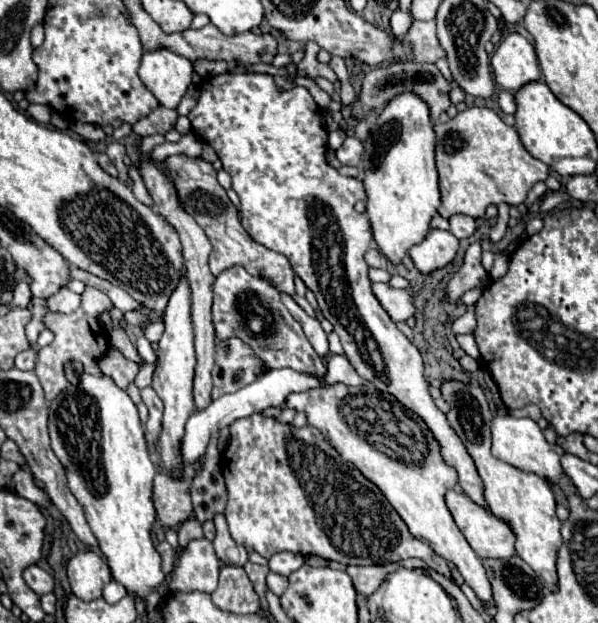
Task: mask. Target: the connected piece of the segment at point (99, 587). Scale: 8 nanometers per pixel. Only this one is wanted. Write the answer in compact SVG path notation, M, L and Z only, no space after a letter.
M81 549L67 563L71 591L81 601L93 601L103 595L103 587L113 579L107 561L93 549Z

